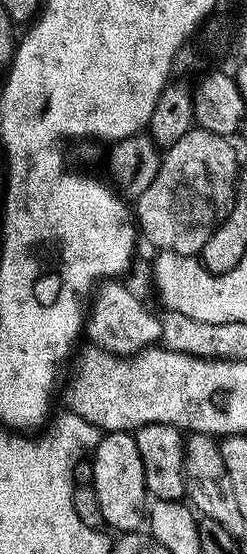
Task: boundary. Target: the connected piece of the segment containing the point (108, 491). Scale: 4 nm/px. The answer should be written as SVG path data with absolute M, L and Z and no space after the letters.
M110 431L101 438L91 452L94 477L90 486L96 490L98 505L102 505L105 524L116 533L141 530L146 519L146 502L149 498L146 477L142 469L142 453L138 453L135 434L127 431Z

